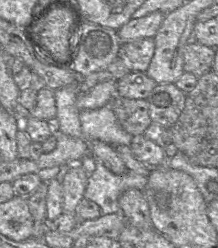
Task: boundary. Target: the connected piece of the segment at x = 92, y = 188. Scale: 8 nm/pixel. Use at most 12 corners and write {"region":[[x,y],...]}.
{"region":[[92,154],[95,170],[87,178],[84,199],[102,215],[120,212],[120,195],[143,191],[146,176],[117,175]]}

